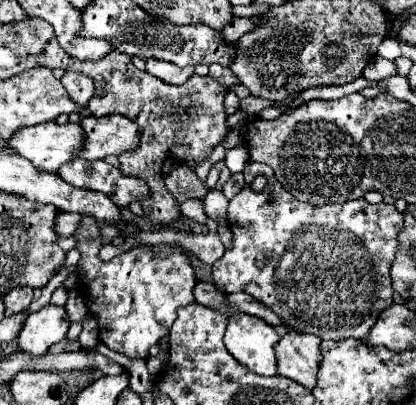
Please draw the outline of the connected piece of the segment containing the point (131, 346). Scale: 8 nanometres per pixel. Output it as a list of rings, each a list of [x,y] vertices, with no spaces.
[[[82,217],[74,237],[76,249],[80,251],[76,275],[82,281],[82,297],[86,299],[88,313],[98,321],[100,341],[112,351],[118,351],[130,359],[148,359],[148,349],[168,335],[168,329],[176,319],[176,309],[194,301],[192,289],[196,285],[196,277],[184,249],[176,243],[160,243],[154,247],[134,247],[110,261],[102,261],[98,255],[102,249],[102,233],[94,217]]]

